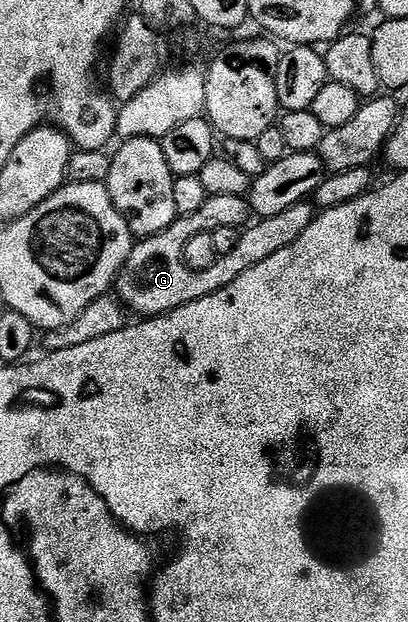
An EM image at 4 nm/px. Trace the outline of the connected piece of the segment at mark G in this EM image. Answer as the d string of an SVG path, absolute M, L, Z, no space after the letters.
M308 201L269 219L260 219L253 227L243 228L236 248L221 255L214 265L210 265L210 269L191 271L184 263L184 250L186 241L196 235L198 219L195 215L181 215L162 233L133 242L130 257L120 271L120 276L116 278L115 294L120 303L131 314L133 311L136 317L167 315L169 311L182 305L190 305L190 301L198 301L202 297L218 293L218 289L226 289L234 281L238 281L238 277L242 277L246 269L254 269L254 265L266 261L266 257L274 257L278 249L286 249L286 245L298 241L313 220L314 207Z

